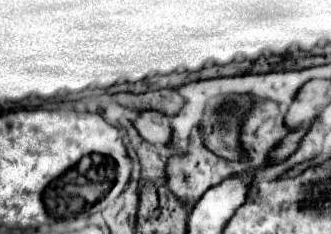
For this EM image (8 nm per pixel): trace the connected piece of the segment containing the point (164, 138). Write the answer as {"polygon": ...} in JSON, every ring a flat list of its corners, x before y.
{"polygon":[[142,110,132,120,132,124,140,132,140,136,152,144,168,144,170,142,170,124,162,112]]}

